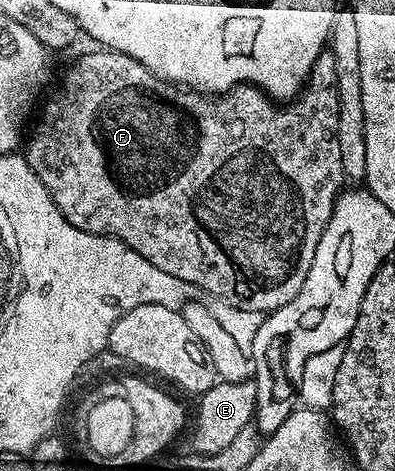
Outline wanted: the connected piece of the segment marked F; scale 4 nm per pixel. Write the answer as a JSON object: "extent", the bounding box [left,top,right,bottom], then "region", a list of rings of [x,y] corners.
{"extent":[25,49,345,313],"region":[[[94,49],[83,55],[63,75],[59,88],[51,95],[51,100],[43,107],[35,128],[30,128],[25,139],[25,158],[29,169],[45,185],[49,197],[57,209],[73,225],[92,235],[110,235],[120,239],[129,249],[133,249],[149,265],[157,265],[165,273],[178,279],[180,284],[192,283],[203,291],[208,291],[219,303],[228,303],[231,307],[270,313],[281,305],[293,301],[313,265],[313,253],[321,237],[323,227],[329,221],[331,210],[345,183],[341,163],[341,150],[337,139],[338,95],[336,62],[330,49],[325,49],[317,57],[311,70],[311,76],[298,96],[277,105],[276,100],[266,95],[259,87],[240,85],[224,91],[222,95],[209,95],[192,91],[186,87],[159,79],[145,65],[133,61],[120,51]]]}

